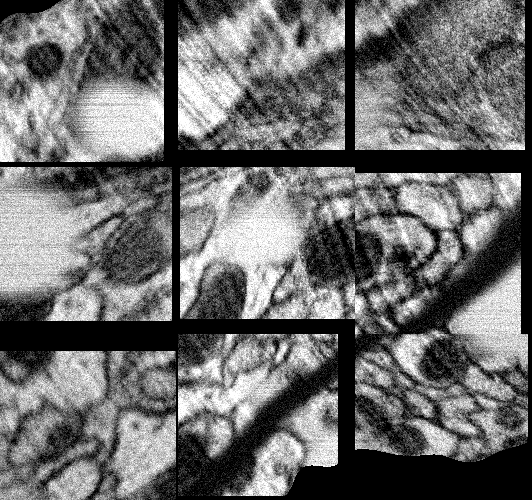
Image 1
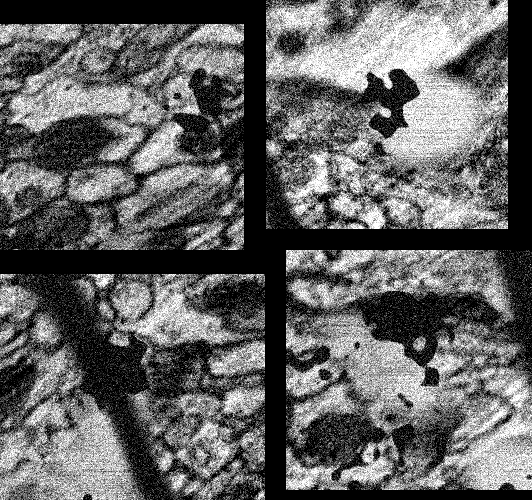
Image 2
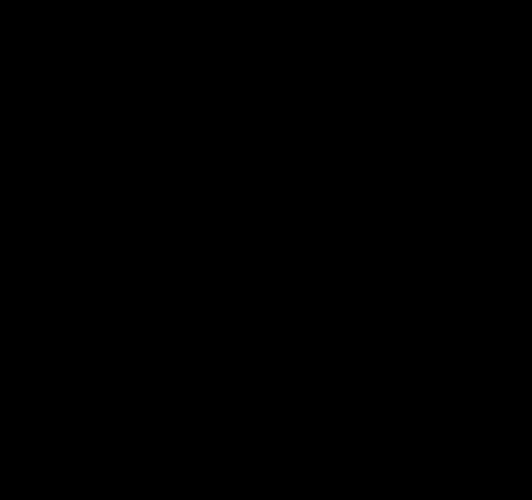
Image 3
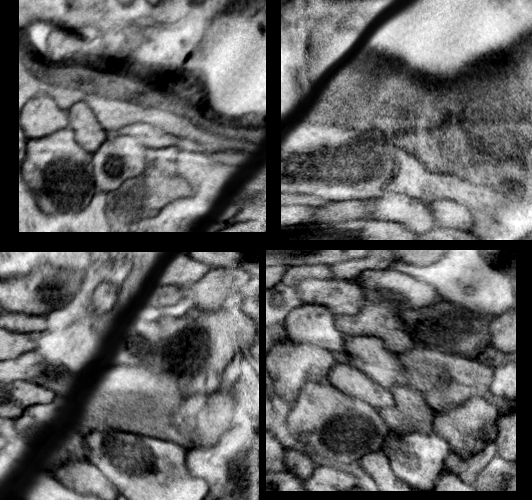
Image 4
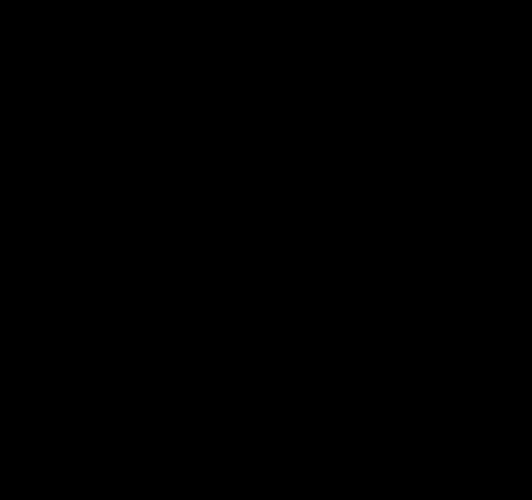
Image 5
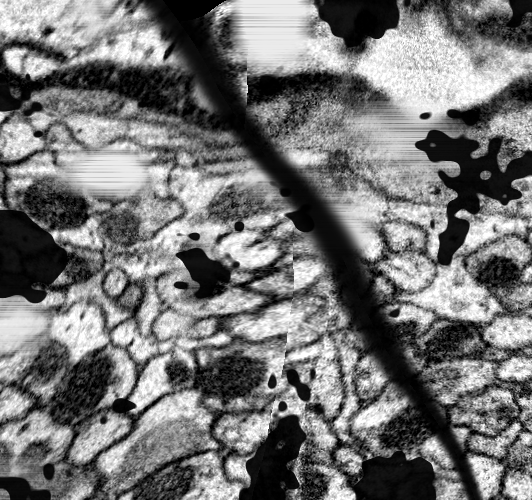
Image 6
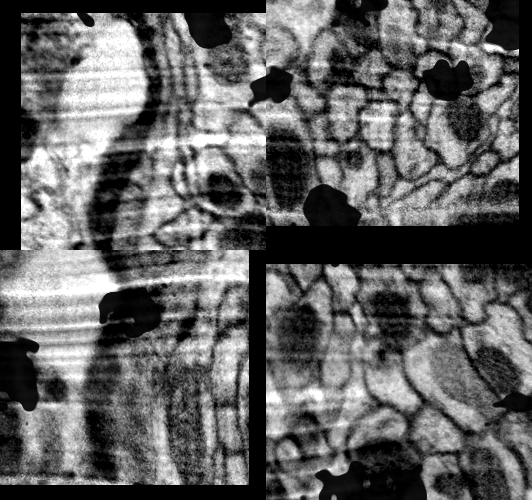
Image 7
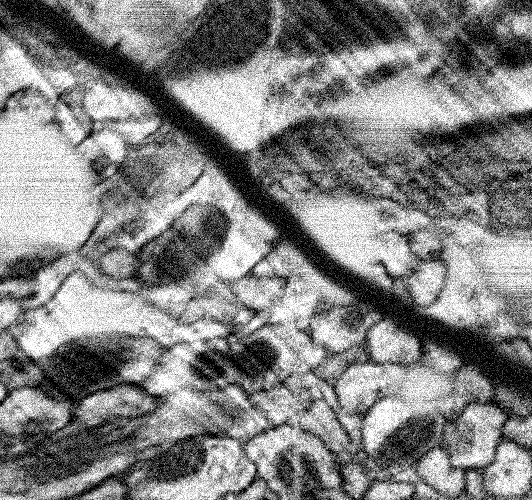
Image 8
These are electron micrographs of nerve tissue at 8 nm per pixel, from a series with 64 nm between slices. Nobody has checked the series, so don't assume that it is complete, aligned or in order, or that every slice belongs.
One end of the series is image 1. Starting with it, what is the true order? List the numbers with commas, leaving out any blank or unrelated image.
1, 8, 2, 4, 6, 7

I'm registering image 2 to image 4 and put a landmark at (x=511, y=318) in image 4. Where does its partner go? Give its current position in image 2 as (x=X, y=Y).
(x=225, y=350)

